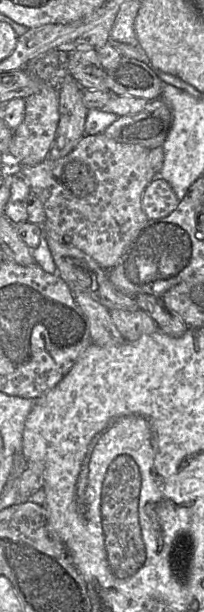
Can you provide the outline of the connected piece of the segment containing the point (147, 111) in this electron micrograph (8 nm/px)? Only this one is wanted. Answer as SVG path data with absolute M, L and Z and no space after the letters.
M161 98L148 101L145 108L134 115L118 117L103 134L115 142L141 145L149 150L162 147L172 128L171 108Z

